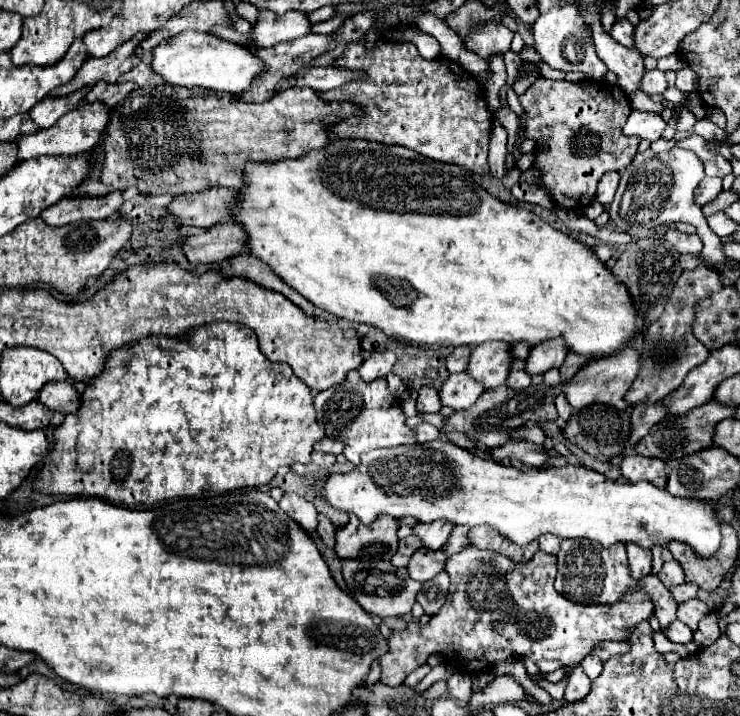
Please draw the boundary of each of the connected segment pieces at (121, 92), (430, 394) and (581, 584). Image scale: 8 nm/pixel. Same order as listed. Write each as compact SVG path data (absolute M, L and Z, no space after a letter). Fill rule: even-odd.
M95 84L87 96L83 98L81 104L93 104L93 102L101 102L107 108L117 106L125 96L129 96L129 92L133 92L133 84Z
M421 388L419 390L419 398L417 398L417 412L423 414L437 414L441 410L441 400L437 390L433 388Z
M585 538L563 540L557 558L559 558L559 572L555 578L555 590L559 594L563 594L567 600L577 602L577 604L615 604L627 592L643 590L653 600L653 604L657 608L655 616L659 618L663 628L667 628L675 620L673 608L677 608L677 602L655 574L649 574L641 580L631 578L631 572L627 566L625 544L613 544L611 548L603 548L601 544L585 540Z

